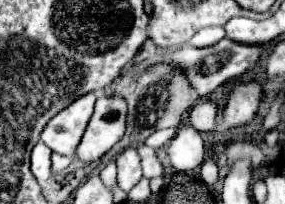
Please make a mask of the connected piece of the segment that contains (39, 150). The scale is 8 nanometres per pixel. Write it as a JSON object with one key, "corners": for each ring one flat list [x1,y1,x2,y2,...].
{"corners":[[38,142,32,148,30,154,30,170,36,176,36,180,42,184,50,176,50,148,42,142]]}

